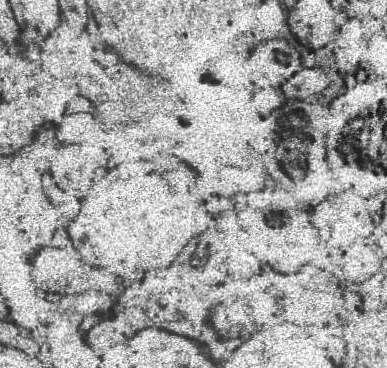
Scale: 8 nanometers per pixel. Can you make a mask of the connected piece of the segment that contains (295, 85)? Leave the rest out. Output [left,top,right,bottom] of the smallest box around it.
[284,66,328,100]

